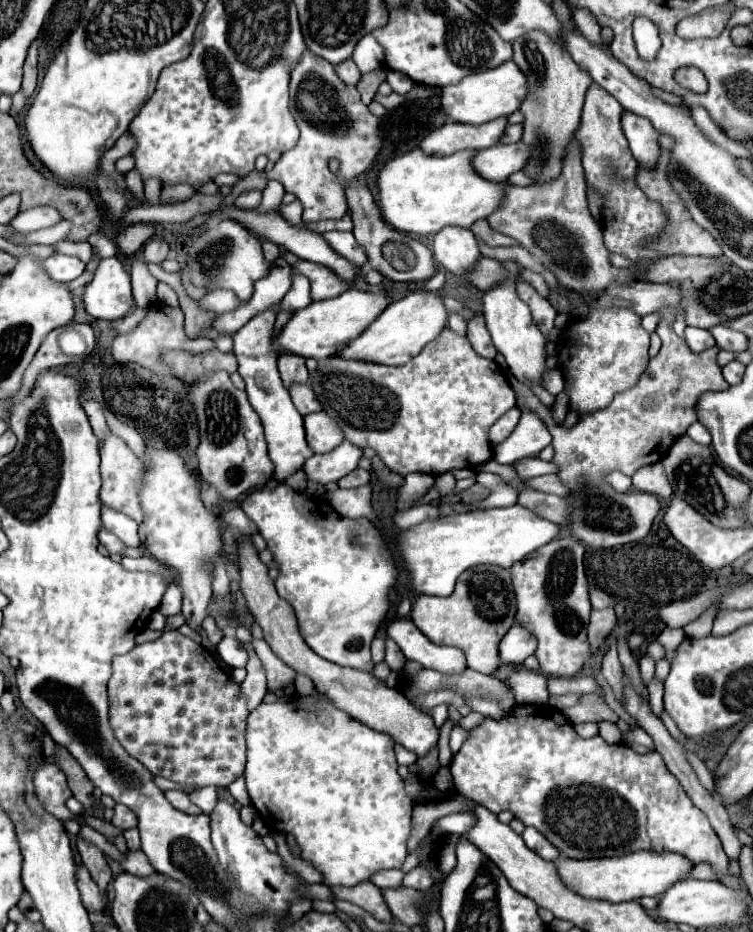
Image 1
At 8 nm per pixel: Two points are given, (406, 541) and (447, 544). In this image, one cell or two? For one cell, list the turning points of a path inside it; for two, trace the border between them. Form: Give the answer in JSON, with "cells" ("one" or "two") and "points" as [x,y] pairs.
{"cells":"one","points":[[427,541]]}

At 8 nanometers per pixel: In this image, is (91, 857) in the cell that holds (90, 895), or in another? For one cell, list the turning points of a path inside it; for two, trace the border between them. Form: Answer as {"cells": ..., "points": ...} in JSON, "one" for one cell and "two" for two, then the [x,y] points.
{"cells":"two","points":[[82,863],[89,871],[91,878],[97,883],[106,905]]}

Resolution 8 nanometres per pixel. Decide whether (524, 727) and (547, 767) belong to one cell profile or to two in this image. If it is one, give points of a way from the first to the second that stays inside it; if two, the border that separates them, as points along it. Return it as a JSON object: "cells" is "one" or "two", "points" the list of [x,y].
{"cells":"one","points":[[534,746]]}

